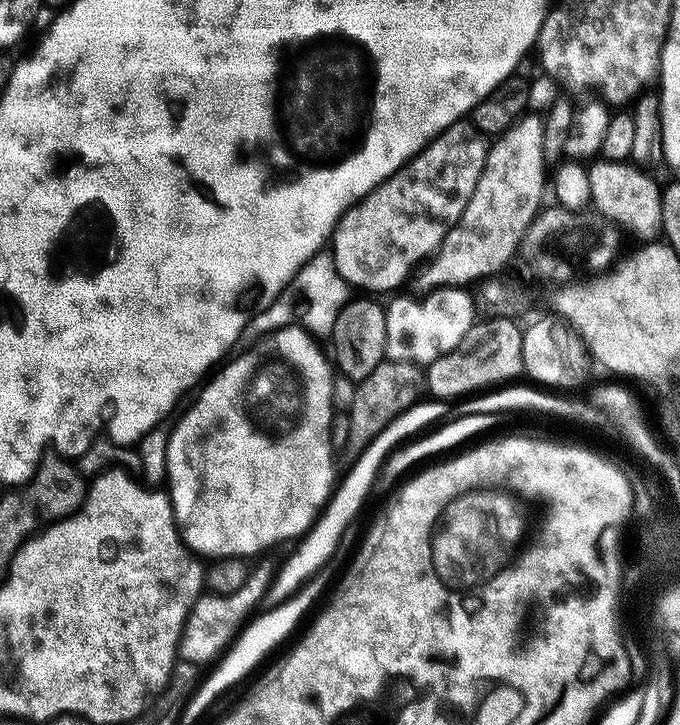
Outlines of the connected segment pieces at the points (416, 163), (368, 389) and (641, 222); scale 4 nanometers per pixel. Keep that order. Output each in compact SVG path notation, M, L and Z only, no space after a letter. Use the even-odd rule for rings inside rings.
M467 123L451 124L373 192L358 200L354 207L347 208L330 237L330 255L341 278L353 289L360 288L356 290L368 294L395 293L399 284L407 282L412 268L419 269L462 218L482 174L489 147L489 141Z
M385 359L366 379L359 381L354 394L354 406L346 414L348 420L349 457L357 457L388 423L394 422L404 411L410 410L421 399L422 372L417 365L401 360Z
M597 159L587 165L590 182L591 207L605 220L612 221L621 229L630 228L642 236L652 236L661 231L662 208L661 187L643 172L643 167L622 160ZM596 163L597 164L592 164ZM636 167L636 168L635 168ZM624 227L624 228L623 228Z

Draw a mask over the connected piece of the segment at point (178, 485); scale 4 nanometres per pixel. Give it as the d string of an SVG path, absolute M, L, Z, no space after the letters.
M291 327L280 328L277 332L262 337L253 348L246 349L241 356L233 355L195 393L195 396L197 395L196 401L185 410L184 417L176 425L171 425L168 434L168 449L166 450L166 466L168 467L166 491L169 500L172 502L172 513L176 519L176 526L180 529L180 537L183 538L184 545L201 557L238 556L241 558L256 558L264 554L259 554L259 552L264 552L267 548L282 543L283 540L293 539L292 541L295 541L297 538L303 537L317 521L321 509L328 503L334 485L337 483L338 472L336 474L336 464L332 461L332 416L334 417L332 381L334 379L334 368L326 355L325 349L323 352L316 345L319 344L317 337L313 336L307 328Z

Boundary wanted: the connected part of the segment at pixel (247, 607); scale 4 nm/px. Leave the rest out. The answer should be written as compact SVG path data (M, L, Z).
M261 559L261 564L251 565L246 582L234 594L217 596L215 594L201 594L196 600L196 605L184 623L180 635L178 656L185 664L203 666L211 665L224 656L226 649L240 635L240 631L248 624L250 617L261 607L261 600L276 576L277 561Z

